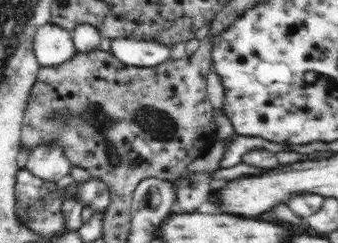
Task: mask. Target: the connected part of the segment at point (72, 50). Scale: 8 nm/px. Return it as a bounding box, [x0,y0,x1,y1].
[33,23,77,66]

